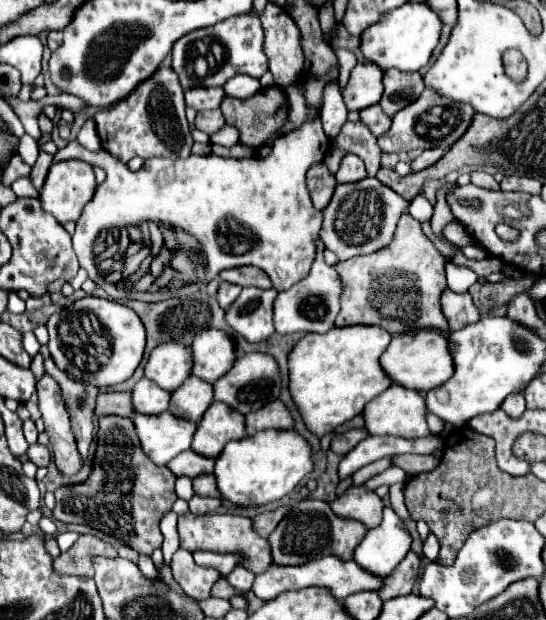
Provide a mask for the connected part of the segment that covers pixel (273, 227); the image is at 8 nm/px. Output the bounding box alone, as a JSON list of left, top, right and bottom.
[54,120,330,300]

